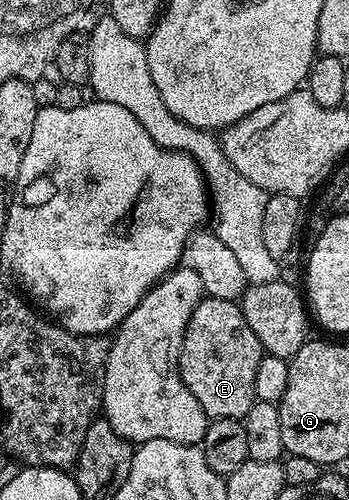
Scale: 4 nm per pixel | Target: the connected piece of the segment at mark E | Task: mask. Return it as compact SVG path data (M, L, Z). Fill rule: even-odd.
M206 295L198 303L198 307L194 307L194 315L190 315L184 332L180 352L180 378L182 383L186 383L186 387L190 387L190 395L194 395L198 403L202 403L202 411L208 414L209 418L242 419L257 400L254 379L258 379L258 363L265 355L263 347L258 343L258 335L250 331L250 323L246 323L239 304L236 301Z

